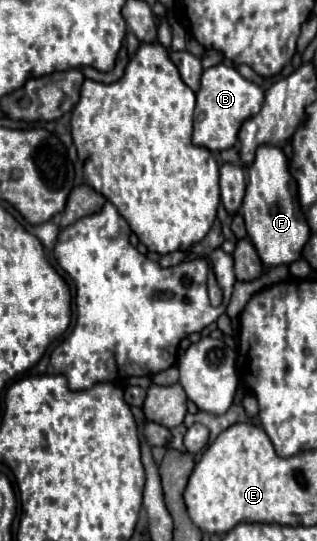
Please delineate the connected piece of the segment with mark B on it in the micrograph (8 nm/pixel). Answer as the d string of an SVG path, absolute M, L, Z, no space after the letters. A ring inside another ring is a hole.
M217 64L207 68L201 76L201 88L197 92L193 144L205 146L211 152L229 150L237 142L241 124L261 110L263 96L265 96L265 90L259 84L245 80L233 66Z

